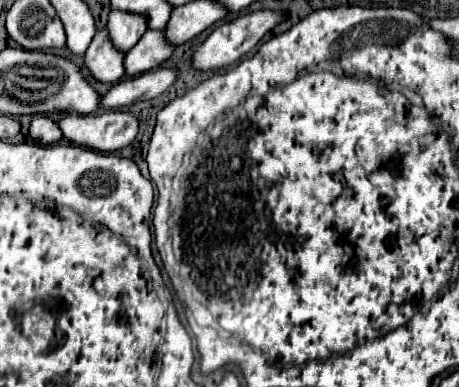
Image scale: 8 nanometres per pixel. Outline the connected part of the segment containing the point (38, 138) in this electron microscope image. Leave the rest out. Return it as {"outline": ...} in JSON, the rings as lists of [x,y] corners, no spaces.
{"outline":[[[37,115],[29,125],[29,139],[37,145],[51,145],[51,143],[57,143],[61,137],[63,135],[57,123],[43,115]]]}

